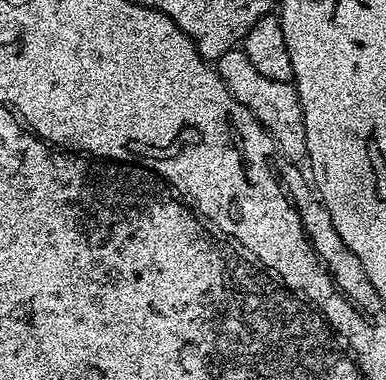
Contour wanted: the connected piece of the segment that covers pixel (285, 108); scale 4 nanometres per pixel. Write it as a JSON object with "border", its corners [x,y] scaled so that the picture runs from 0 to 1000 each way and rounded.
{"border":[[[611,124],[583,134],[562,163],[567,203],[583,218],[583,229],[640,289],[676,324],[681,342],[712,371],[712,387],[736,426],[785,424],[795,408],[790,376],[790,313],[780,303],[780,271],[775,253],[754,213],[720,213],[694,208],[676,197],[655,166],[645,166],[645,145],[635,145],[627,124]]]}

